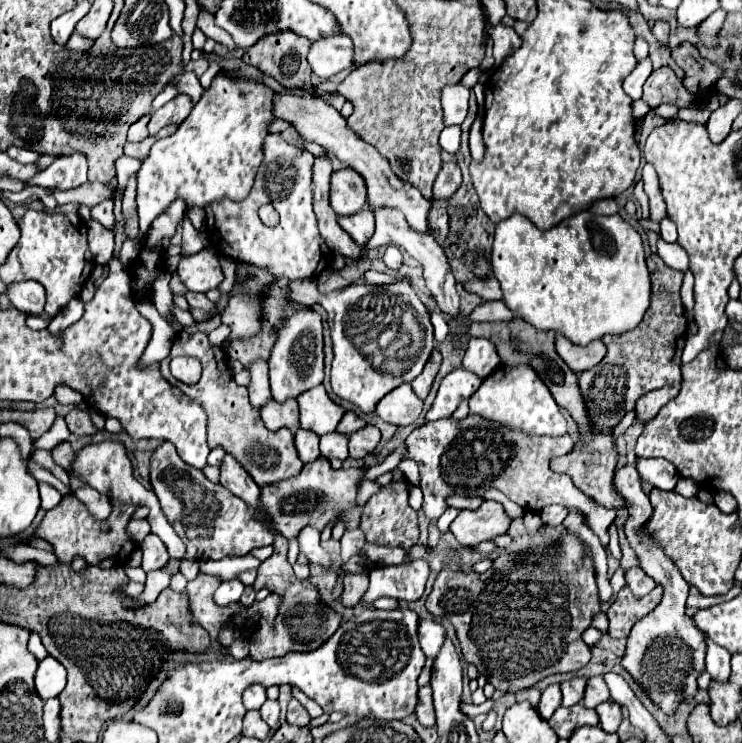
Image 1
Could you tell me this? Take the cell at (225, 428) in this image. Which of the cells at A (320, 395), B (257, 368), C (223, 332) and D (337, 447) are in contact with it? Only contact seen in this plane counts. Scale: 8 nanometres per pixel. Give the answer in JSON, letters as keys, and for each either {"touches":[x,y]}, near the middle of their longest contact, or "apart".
{"A":{"touches":[311,431]},"B":{"touches":[249,400]},"C":{"touches":[211,343]},"D":{"touches":[318,446]}}

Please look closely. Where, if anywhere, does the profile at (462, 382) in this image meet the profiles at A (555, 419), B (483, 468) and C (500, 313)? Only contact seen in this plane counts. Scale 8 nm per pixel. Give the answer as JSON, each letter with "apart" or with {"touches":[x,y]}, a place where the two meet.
{"A":{"touches":[475,390]},"B":{"touches":[435,420]},"C":"apart"}

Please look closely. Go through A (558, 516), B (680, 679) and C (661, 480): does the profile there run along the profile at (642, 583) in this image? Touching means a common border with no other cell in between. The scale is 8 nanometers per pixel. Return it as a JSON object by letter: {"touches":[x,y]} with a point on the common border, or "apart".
{"A":"apart","B":{"touches":[647,575]},"C":"apart"}

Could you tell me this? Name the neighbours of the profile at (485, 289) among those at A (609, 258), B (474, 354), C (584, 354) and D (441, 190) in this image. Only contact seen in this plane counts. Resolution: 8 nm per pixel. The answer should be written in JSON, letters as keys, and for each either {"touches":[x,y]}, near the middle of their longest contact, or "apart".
{"A":{"touches":[499,285]},"B":"apart","C":"apart","D":"apart"}

